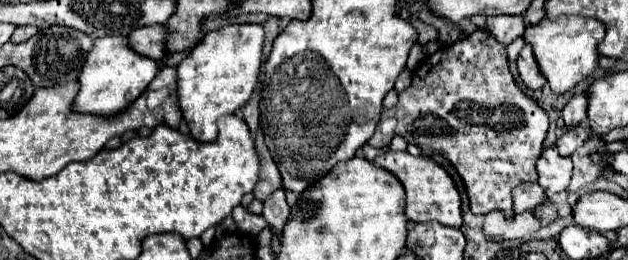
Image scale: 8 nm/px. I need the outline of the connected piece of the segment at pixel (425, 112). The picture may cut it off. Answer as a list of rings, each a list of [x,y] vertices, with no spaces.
[[[475,32],[449,48],[443,48],[423,60],[413,72],[411,86],[399,94],[399,102],[381,112],[381,120],[369,144],[373,148],[387,148],[393,136],[403,136],[409,144],[421,150],[443,154],[461,174],[473,214],[487,214],[493,210],[513,208],[513,190],[521,182],[537,182],[535,162],[543,150],[543,140],[549,122],[547,112],[527,96],[515,82],[507,68],[507,52],[493,36]]]

